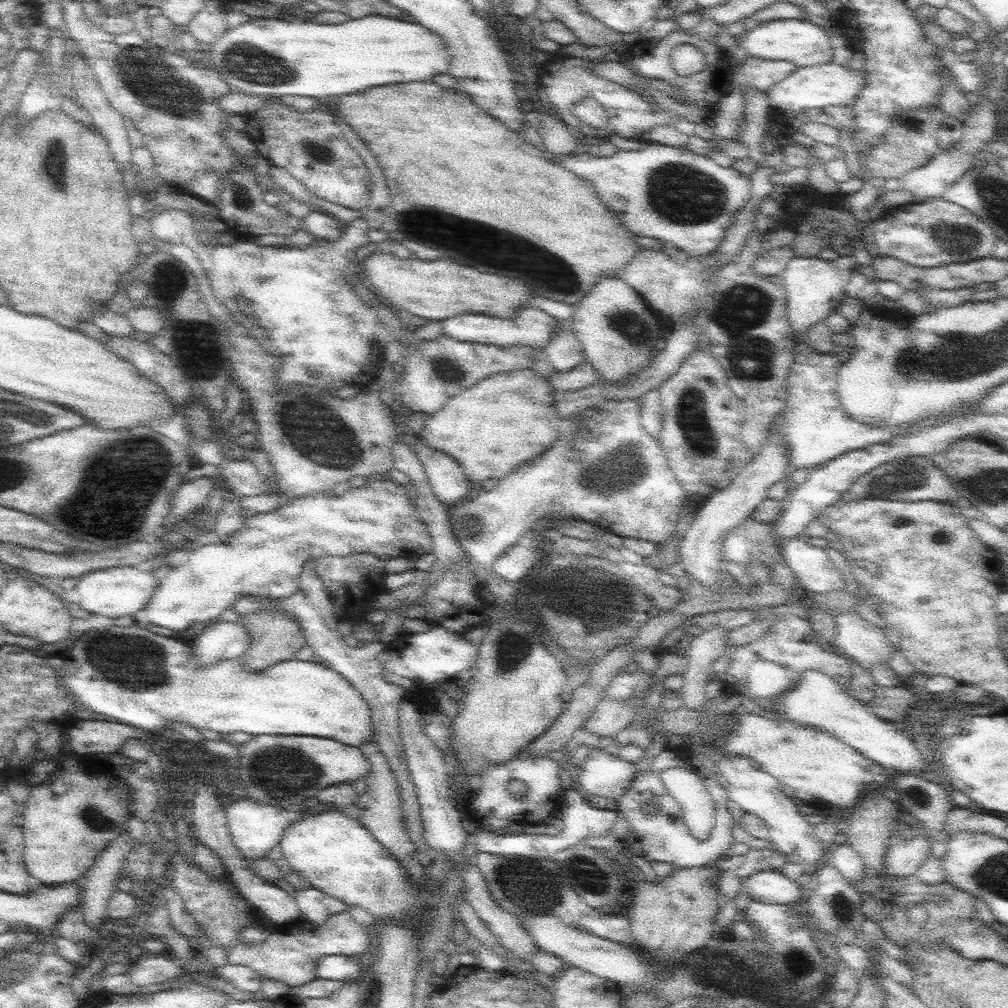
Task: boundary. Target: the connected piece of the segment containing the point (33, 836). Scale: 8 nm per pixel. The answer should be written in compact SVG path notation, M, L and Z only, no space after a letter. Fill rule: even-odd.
M69 754L54 774L50 774L44 782L32 788L29 800L26 802L24 821L18 829L24 834L24 860L26 870L32 876L32 881L37 884L56 886L84 877L96 862L98 855L117 836L127 832L128 819L131 816L131 799L129 784L124 779L117 779L114 770L92 776L84 767L82 757ZM55 778L66 783L67 790L62 795L52 791L52 783Z

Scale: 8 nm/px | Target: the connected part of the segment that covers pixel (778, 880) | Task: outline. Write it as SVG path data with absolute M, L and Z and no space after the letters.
M764 870L758 874L747 876L741 879L741 894L744 901L760 901L770 904L794 904L798 902L800 898L806 898L802 896L802 888L800 884L796 884L795 880L790 880L784 873L778 870Z

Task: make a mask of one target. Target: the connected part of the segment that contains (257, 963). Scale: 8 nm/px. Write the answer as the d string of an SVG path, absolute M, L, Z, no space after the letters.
M350 911L334 914L321 925L303 919L289 925L277 925L273 933L261 945L238 943L229 952L228 962L236 966L250 966L263 978L280 980L290 987L308 984L317 978L317 962L323 956L366 955L374 950L368 935L370 930L358 924Z

